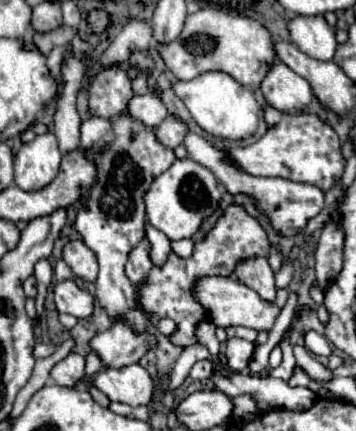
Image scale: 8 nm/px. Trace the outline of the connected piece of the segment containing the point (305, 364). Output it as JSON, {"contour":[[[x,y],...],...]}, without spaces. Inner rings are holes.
{"contour":[[[295,346],[295,358],[297,358],[297,364],[307,372],[309,378],[319,378],[325,382],[329,382],[333,378],[333,372],[329,368],[321,366],[319,362],[315,362],[303,346]]]}

